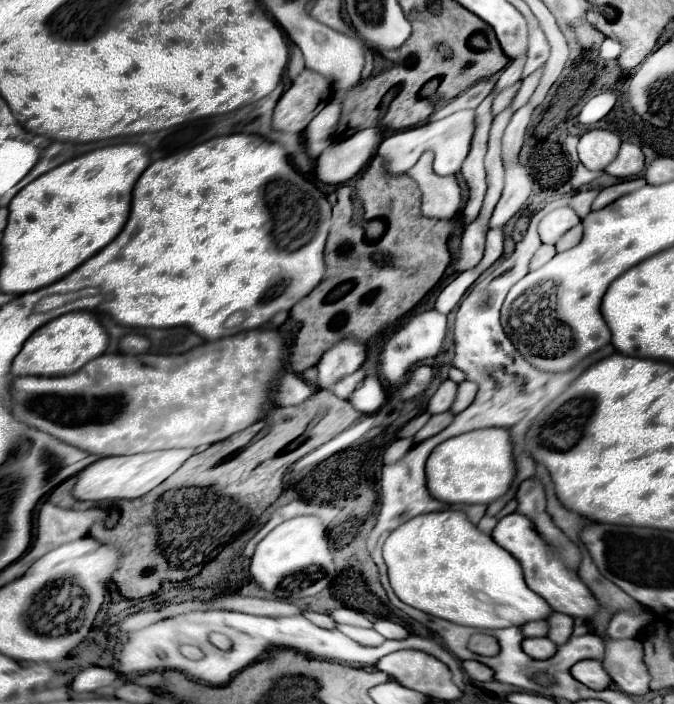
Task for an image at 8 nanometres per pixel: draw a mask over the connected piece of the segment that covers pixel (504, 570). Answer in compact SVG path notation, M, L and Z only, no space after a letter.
M445 510L415 516L389 534L383 544L383 558L389 568L389 582L397 598L429 616L449 620L459 626L471 628L509 628L523 626L531 620L543 620L551 608L533 590L527 588L519 562L469 522L465 512Z

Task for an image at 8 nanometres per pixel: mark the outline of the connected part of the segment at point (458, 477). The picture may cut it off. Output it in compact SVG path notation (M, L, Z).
M483 428L455 436L437 446L425 464L427 488L447 504L491 504L505 496L517 476L513 442L507 428Z

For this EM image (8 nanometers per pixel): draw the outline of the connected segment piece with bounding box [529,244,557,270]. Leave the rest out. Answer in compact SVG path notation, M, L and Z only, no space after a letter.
M543 244L537 252L535 252L535 256L531 258L531 264L529 264L529 268L531 270L535 270L535 268L539 268L539 266L543 266L545 262L549 262L553 256L555 256L557 252L555 252L555 248L553 246L547 246L547 244Z

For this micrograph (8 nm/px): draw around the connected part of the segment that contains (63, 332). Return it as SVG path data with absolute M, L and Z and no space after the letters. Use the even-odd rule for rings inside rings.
M87 310L69 312L47 322L27 338L21 352L13 360L11 372L13 376L67 376L85 366L91 358L105 354L107 346L109 334L95 318L95 314Z

